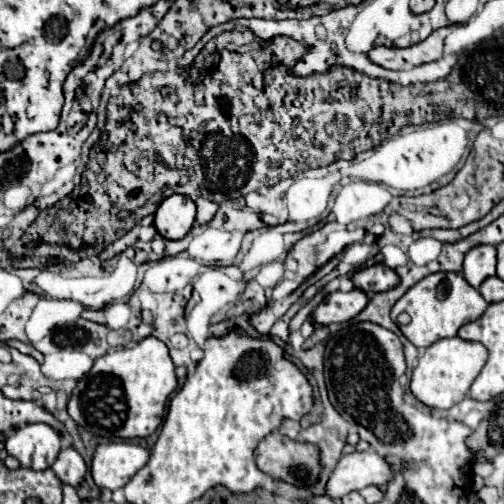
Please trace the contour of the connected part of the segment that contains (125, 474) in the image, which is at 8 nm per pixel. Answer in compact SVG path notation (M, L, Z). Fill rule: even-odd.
M109 442L99 444L93 462L91 476L99 488L117 490L127 484L127 480L143 468L149 460L149 450L133 442Z

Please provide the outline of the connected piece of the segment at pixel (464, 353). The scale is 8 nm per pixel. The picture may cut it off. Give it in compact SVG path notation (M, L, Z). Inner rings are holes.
M459 336L437 340L419 358L419 364L411 376L411 392L425 406L447 410L469 394L469 388L471 388L473 380L479 376L481 368L485 366L487 356L489 356L489 352L481 342L469 342Z

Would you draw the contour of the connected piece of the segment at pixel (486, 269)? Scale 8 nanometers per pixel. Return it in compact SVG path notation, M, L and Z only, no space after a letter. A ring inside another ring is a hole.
M479 244L475 248L471 248L465 254L465 264L463 264L463 276L465 280L479 288L479 284L489 278L495 276L495 264L497 264L497 250L491 244Z

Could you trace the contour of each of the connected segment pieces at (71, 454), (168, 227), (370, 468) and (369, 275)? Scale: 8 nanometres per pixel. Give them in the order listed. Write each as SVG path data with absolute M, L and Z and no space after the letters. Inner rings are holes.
M69 446L69 448L63 448L59 454L57 454L57 460L53 462L51 466L55 470L55 474L59 476L59 480L63 484L71 484L71 486L79 486L83 476L85 476L85 460L81 458L81 454Z
M173 194L155 212L155 228L169 240L181 240L195 224L195 202L189 196Z
M375 452L343 454L327 480L325 492L329 498L339 500L351 490L361 490L369 484L385 486L391 480L389 464Z
M375 264L375 266L361 268L359 272L355 272L353 284L365 292L383 292L397 286L399 276L395 270L387 268L385 264Z

